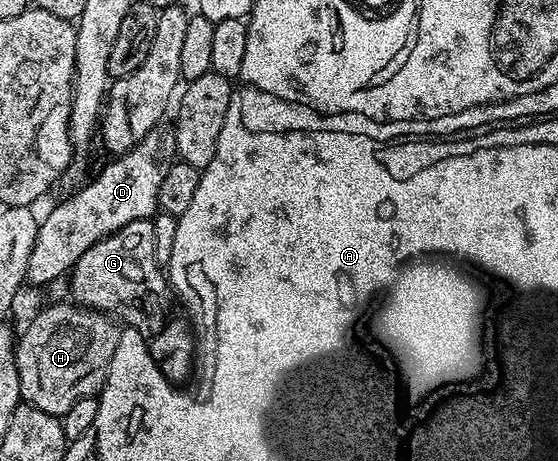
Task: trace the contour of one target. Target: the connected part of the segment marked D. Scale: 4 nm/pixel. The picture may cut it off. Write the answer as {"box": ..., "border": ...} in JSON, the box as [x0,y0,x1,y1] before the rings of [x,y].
{"box":[27,125,176,285],"border":[[[161,125],[146,133],[142,141],[125,155],[117,155],[100,171],[100,176],[91,183],[85,182],[79,189],[73,190],[69,199],[64,199],[48,216],[39,220],[37,240],[30,253],[27,282],[32,285],[45,285],[54,278],[62,278],[71,272],[72,267],[98,241],[107,235],[113,235],[118,229],[130,225],[130,221],[152,219],[160,206],[160,190],[166,173],[172,167],[176,154],[176,132],[171,126]]]}

